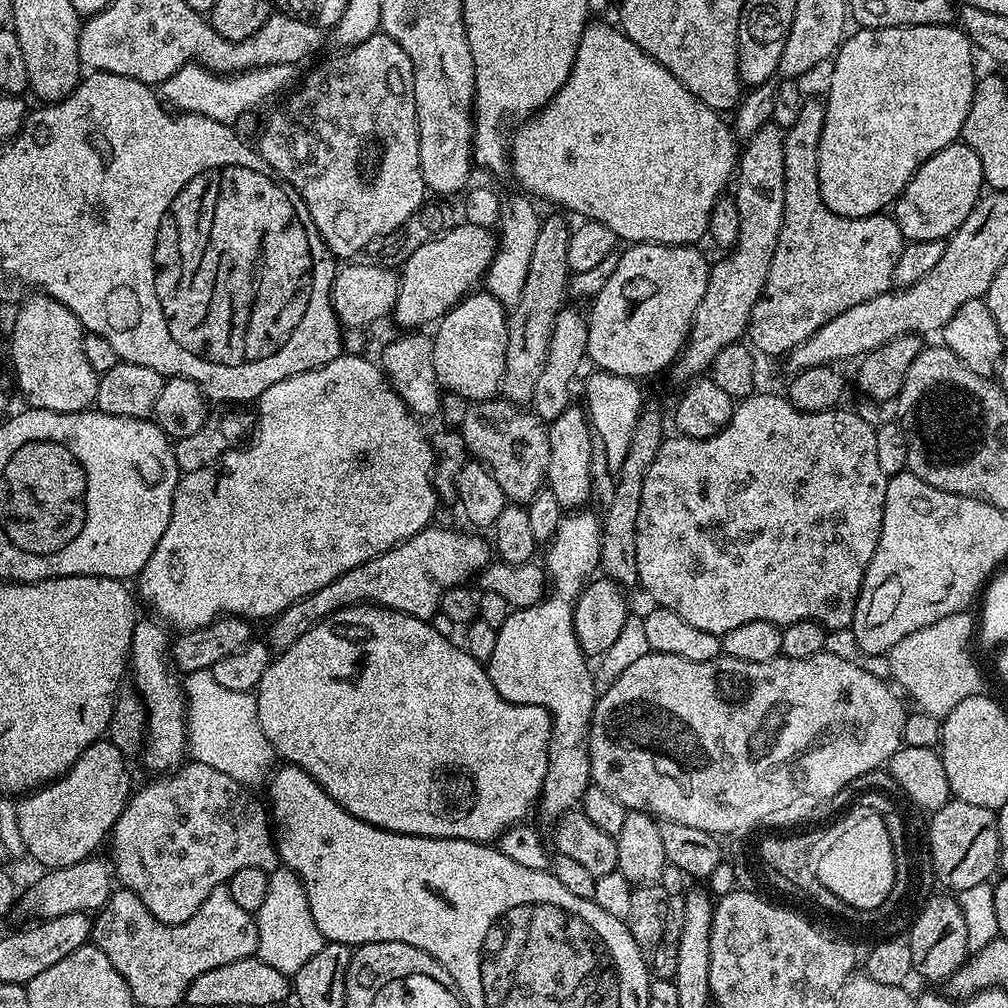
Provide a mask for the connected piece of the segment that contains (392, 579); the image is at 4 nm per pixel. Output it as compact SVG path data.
M429 526L423 528L422 531L414 534L406 542L391 548L389 552L384 552L380 556L370 558L365 564L359 564L350 570L346 570L346 574L342 574L334 582L322 586L322 590L318 590L309 596L304 596L286 610L282 610L280 615L271 621L272 629L269 630L268 636L266 635L266 643L269 649L275 650L277 653L285 652L287 648L294 646L294 642L298 642L298 638L302 638L302 634L310 631L319 620L325 620L331 612L336 612L339 608L350 608L354 604L365 602L382 608L393 608L396 612L413 616L419 620L431 621L432 617L438 612L440 595L447 588L453 588L459 584L471 581L471 576L473 579L473 577L480 573L494 556L489 541L487 539L484 541L480 537L483 535L472 534L476 536L467 536L466 533L455 532L452 528L436 527Z

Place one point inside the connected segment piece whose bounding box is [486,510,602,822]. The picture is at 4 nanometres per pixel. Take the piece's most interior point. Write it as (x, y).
(537, 660)

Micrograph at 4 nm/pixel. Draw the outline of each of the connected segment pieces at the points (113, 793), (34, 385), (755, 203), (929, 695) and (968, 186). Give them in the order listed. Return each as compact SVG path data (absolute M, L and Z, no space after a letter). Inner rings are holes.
M101 738L95 740L74 762L74 766L64 776L52 783L35 789L17 803L18 830L22 833L25 853L33 856L44 870L74 866L74 862L82 862L93 855L92 852L100 843L109 839L112 827L118 822L122 810L128 805L128 798L134 791L132 776L128 773L129 761L114 746L111 740Z
M36 294L29 295L27 299L19 305L20 308L16 312L16 321L12 324L12 368L16 371L16 384L20 387L20 392L24 395L24 404L29 408L41 408L42 410L50 410L51 412L87 412L95 405L96 391L98 390L98 373L94 370L94 366L90 366L90 362L86 358L86 353L82 351L82 342L86 335L86 329L80 324L78 317L71 312L66 306L62 306L62 302L58 302L53 296Z
M769 122L764 124L754 135L747 137L745 146L738 156L738 175L734 180L736 192L734 199L738 206L738 238L727 253L725 260L711 265L706 282L706 294L702 294L702 302L698 302L698 314L692 323L692 333L688 336L687 345L682 353L682 360L688 364L697 364L707 369L718 350L726 350L726 346L737 343L747 333L748 323L752 317L754 306L760 301L762 290L766 286L766 274L770 274L770 258L774 254L774 246L778 246L778 230L782 230L784 217L784 133L785 129Z
M965 610L940 618L938 622L902 638L886 654L891 679L914 698L921 711L931 716L948 716L959 702L983 693L982 676L970 652L976 620L969 614Z
M957 142L938 150L910 178L894 205L894 219L905 241L944 240L974 210L985 191L982 162L968 144Z

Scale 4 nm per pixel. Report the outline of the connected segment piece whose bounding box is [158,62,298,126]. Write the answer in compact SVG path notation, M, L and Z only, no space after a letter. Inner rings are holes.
M193 62L166 78L159 85L158 92L173 109L181 113L214 118L214 122L232 126L241 116L249 115L255 104L260 104L267 96L282 91L292 79L295 81L296 72L298 68L294 64L267 64L265 68L250 68L247 72L221 74Z

